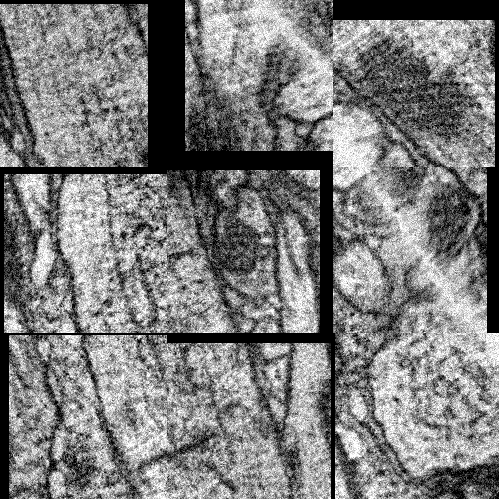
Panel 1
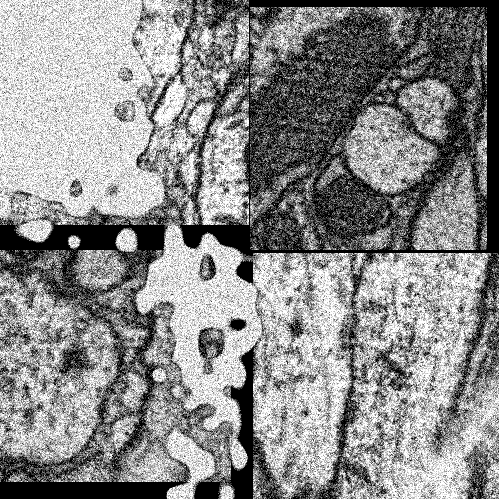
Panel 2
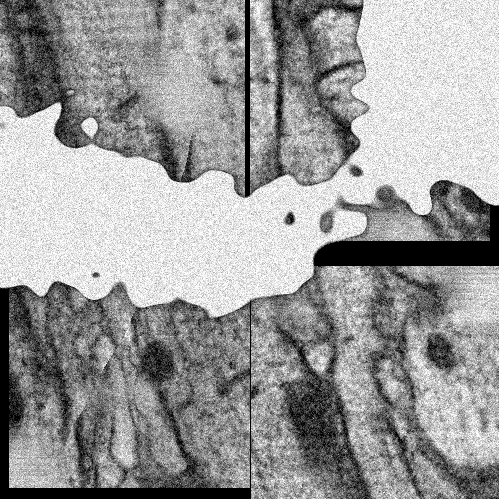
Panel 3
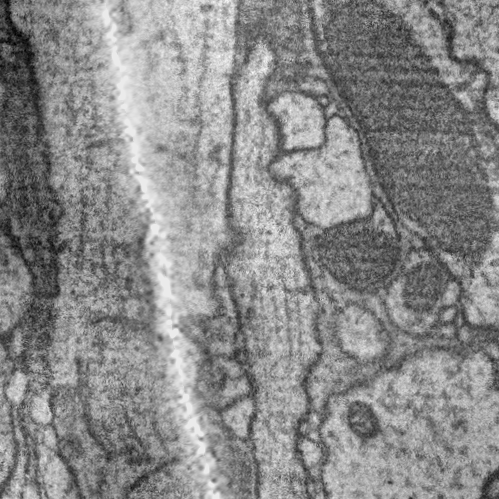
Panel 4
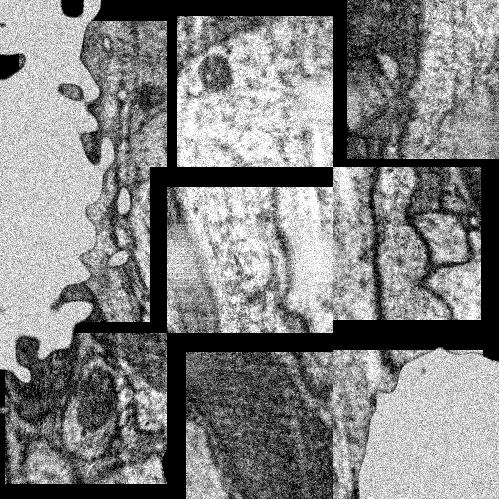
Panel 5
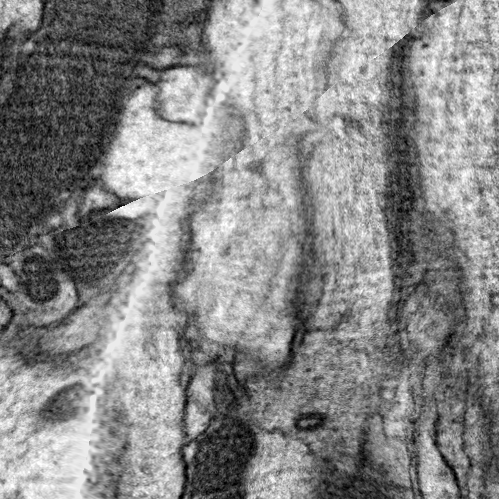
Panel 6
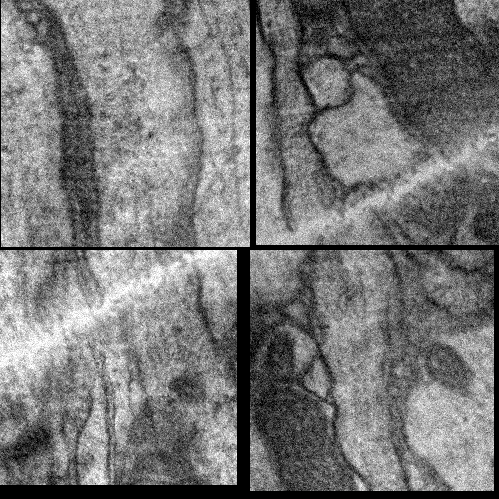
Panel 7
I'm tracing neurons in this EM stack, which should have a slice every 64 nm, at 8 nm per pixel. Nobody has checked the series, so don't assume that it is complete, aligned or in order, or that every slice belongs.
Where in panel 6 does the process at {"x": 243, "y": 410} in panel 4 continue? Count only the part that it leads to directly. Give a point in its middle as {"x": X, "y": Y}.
{"x": 197, "y": 420}

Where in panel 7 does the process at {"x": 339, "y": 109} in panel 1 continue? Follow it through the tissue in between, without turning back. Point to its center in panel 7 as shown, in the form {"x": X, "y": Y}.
{"x": 363, "y": 142}

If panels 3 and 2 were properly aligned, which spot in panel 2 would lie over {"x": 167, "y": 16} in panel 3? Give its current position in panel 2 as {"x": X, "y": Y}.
{"x": 349, "y": 271}

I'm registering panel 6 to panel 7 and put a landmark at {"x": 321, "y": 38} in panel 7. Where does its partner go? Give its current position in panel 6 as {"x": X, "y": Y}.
{"x": 180, "y": 47}

